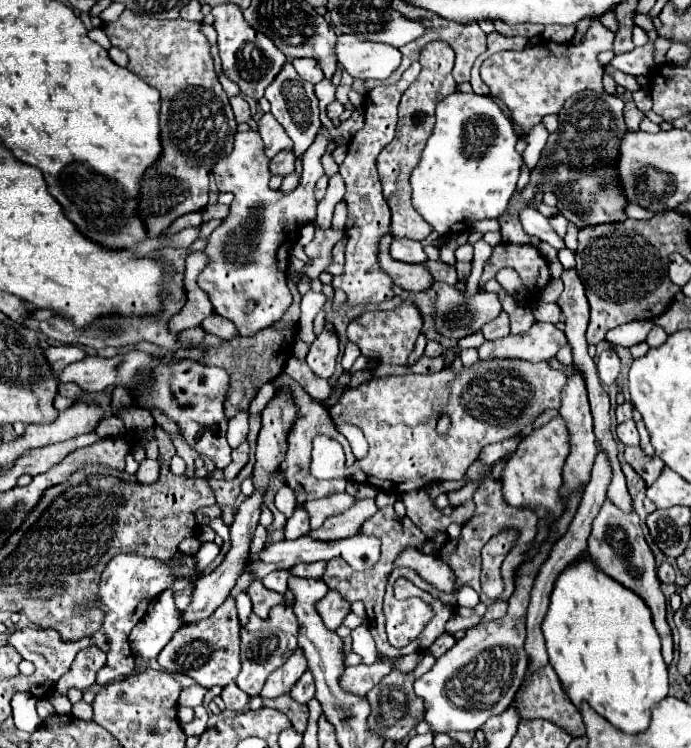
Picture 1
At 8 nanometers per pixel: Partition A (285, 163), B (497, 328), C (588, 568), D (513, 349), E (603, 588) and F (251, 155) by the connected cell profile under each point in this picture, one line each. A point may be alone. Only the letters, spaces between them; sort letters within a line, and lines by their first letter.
A
B
C E
D
F

